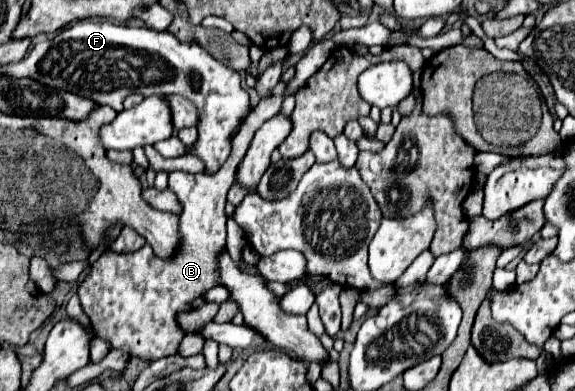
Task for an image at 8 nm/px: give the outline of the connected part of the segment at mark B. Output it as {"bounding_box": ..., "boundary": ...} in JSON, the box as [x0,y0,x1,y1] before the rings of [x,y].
{"bounding_box":[79,96,283,362],"boundary":[[[273,96],[269,102],[259,102],[247,114],[233,144],[233,158],[229,158],[217,174],[169,174],[169,190],[175,192],[183,208],[179,214],[179,246],[169,258],[159,258],[153,248],[145,244],[127,254],[105,250],[89,266],[79,286],[81,306],[91,320],[95,336],[107,340],[111,350],[121,350],[129,358],[147,362],[179,352],[185,330],[179,326],[177,314],[193,310],[191,302],[219,284],[219,256],[225,252],[225,198],[235,182],[233,172],[237,170],[237,162],[241,162],[261,124],[273,114],[279,114],[281,100],[283,96]]]}

